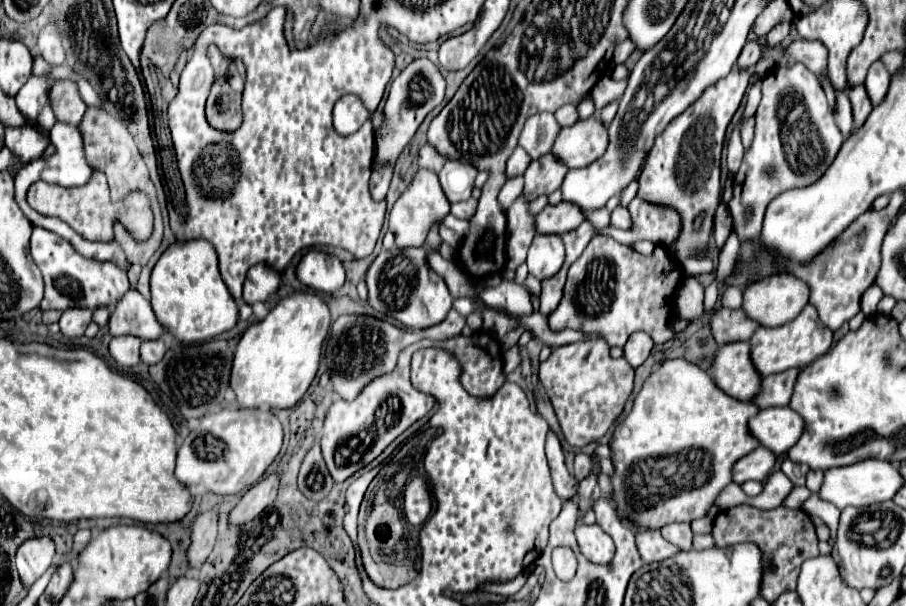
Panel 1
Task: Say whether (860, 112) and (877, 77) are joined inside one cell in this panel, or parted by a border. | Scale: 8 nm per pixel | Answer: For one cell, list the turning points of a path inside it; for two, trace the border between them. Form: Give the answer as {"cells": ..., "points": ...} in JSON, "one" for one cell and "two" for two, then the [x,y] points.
{"cells":"two","points":[[863,84],[865,86],[866,92],[868,93],[869,99],[872,101],[872,106],[874,108]]}

